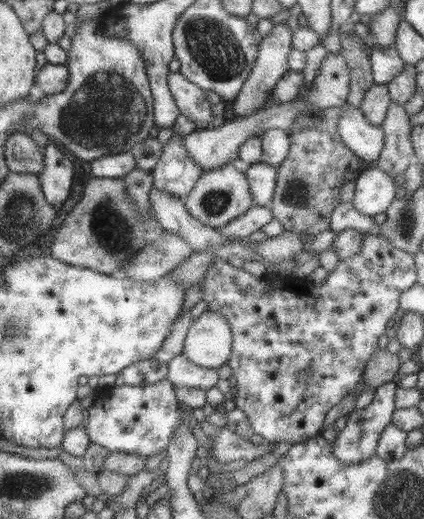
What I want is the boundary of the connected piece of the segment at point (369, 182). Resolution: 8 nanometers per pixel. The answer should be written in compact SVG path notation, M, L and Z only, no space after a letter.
M378 168L362 172L354 181L354 195L350 203L362 215L372 217L385 213L386 208L396 197L399 179L392 179Z

